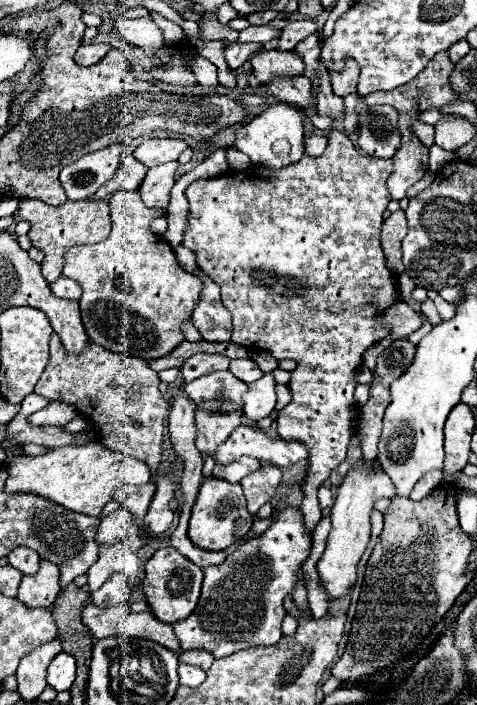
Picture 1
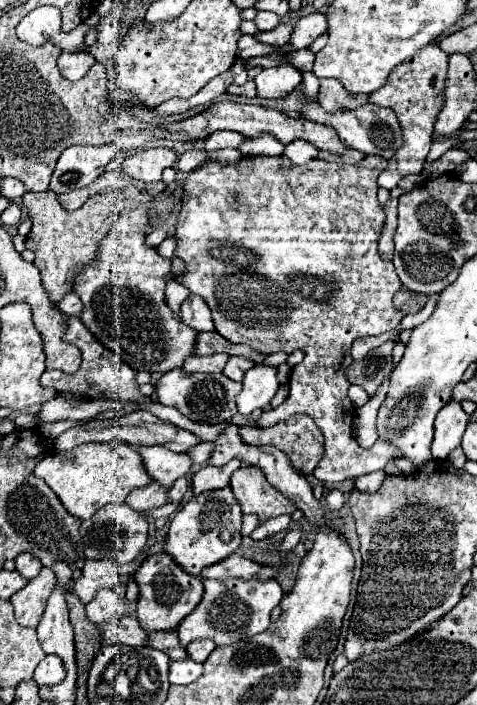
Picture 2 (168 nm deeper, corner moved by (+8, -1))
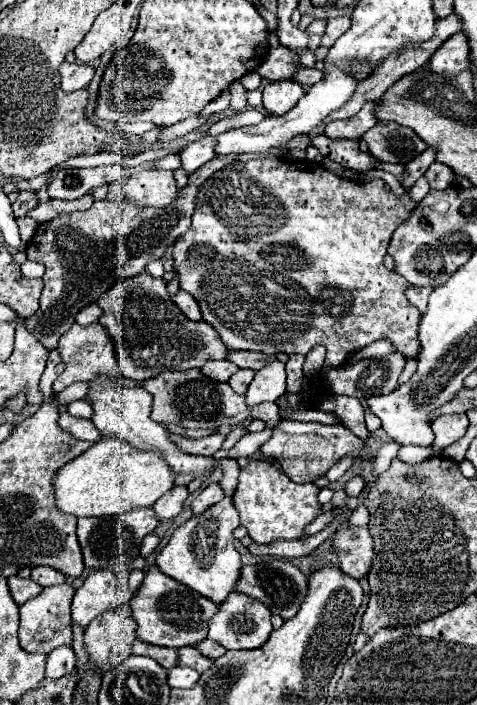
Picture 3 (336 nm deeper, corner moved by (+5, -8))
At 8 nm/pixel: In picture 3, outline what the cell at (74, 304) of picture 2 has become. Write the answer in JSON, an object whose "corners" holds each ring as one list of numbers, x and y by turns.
{"corners":[[90,304,90,308,86,308,86,310,78,312,76,322,80,322,82,326,90,326,90,324,98,322,98,318,100,318,100,316,102,316,102,308,98,308,96,304]]}

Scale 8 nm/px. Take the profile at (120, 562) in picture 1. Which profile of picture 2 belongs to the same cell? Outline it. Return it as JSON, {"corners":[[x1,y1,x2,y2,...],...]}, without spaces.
{"corners":[[87,559,81,569,81,577,73,583,71,591,75,591,83,603,89,603,99,589,117,587,119,583,119,563,115,559]]}

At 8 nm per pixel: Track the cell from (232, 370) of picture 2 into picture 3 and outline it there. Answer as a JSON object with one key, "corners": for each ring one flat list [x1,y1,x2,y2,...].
{"corners":[[238,370,238,372,228,380,228,384,232,386,232,390,234,390,236,394,244,394,246,388,248,388,248,384,252,382,252,378,254,378,254,370]]}

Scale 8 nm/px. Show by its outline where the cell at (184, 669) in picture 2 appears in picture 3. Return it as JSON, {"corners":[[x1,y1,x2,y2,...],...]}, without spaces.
{"corners":[[176,666,168,670,168,684,170,688,192,688,198,680,198,672,186,666]]}

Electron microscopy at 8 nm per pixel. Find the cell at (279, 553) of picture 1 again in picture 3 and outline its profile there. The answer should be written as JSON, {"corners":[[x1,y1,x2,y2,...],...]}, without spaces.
{"corners":[[232,592,232,596,228,596,228,600,224,600,224,604,218,606,216,616,212,616,208,638,222,644,226,650,254,650,268,640,272,632,270,618,272,614,268,612,268,608,264,608,264,604,240,592]]}

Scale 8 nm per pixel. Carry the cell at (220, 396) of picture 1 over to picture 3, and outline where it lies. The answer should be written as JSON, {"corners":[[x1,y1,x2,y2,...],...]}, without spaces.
{"corners":[[200,370,186,372,162,372,154,378,142,382,142,386,152,394,152,420,160,424,178,424,190,430,198,428,238,428,250,418,250,408,244,396,236,394,226,382,216,382,204,376]]}

